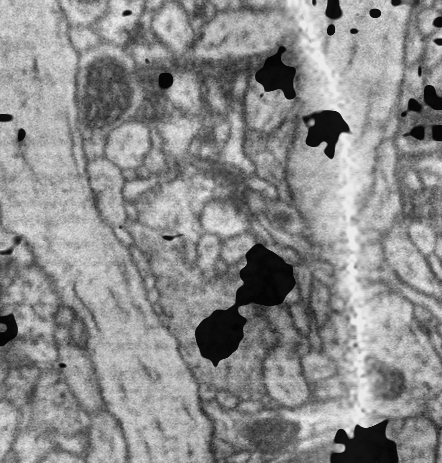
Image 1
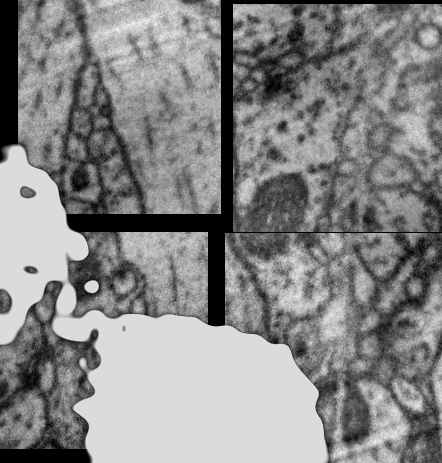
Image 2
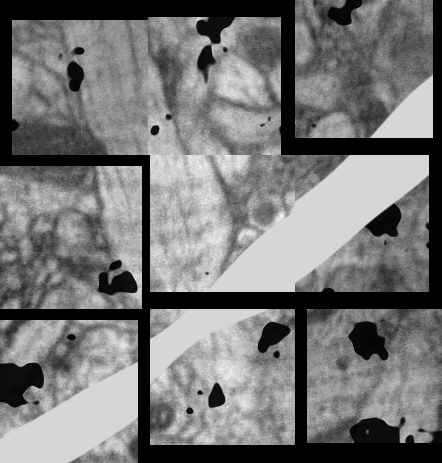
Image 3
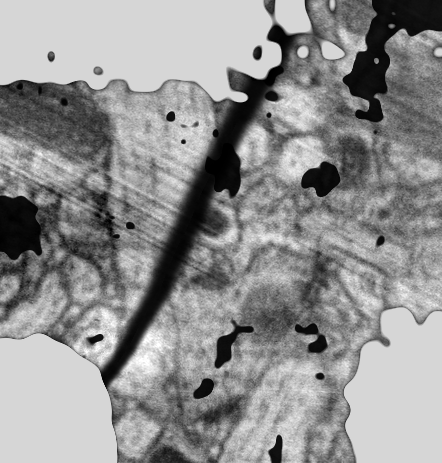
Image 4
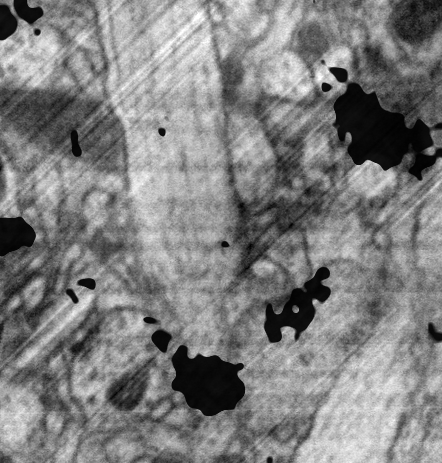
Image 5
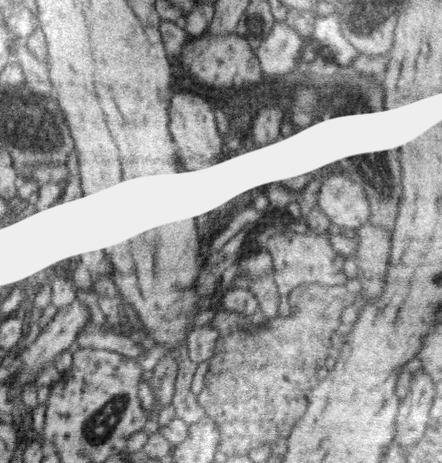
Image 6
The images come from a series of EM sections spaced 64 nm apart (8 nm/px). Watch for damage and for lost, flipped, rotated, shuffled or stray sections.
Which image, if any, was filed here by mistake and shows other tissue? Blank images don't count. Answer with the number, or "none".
2

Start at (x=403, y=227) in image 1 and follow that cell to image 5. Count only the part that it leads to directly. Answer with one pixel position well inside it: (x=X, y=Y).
(x=54, y=325)

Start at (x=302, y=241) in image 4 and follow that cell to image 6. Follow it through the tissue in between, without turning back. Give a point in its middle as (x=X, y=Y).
(x=298, y=256)

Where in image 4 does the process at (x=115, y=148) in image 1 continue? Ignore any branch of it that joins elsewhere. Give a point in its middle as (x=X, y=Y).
(x=301, y=159)

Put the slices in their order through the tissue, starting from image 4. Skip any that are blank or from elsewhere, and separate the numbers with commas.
4, 3, 5, 6, 1

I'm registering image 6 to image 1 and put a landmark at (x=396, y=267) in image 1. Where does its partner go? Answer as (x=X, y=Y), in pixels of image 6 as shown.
(x=87, y=321)

